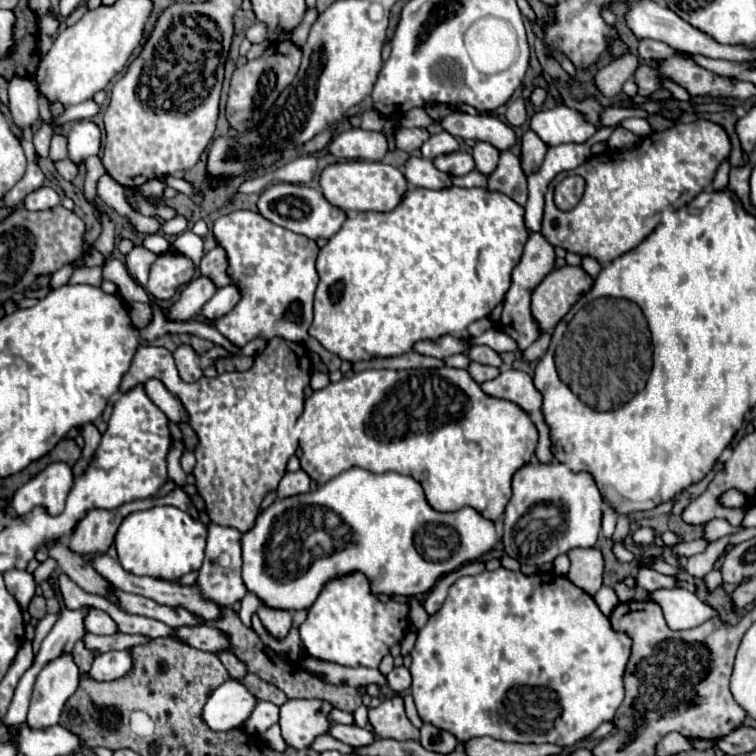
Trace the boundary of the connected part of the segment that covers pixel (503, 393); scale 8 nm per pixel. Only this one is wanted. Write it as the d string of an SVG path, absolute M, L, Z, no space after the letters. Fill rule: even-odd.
M517 369L503 371L497 379L483 383L481 389L491 397L513 401L515 405L519 405L529 415L541 413L543 397L535 389L533 379L523 371L517 371Z

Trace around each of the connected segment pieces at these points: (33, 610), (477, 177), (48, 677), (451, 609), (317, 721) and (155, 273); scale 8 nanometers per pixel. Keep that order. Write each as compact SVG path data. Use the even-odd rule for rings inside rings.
M35 595L31 605L29 605L29 613L35 617L35 619L43 619L45 617L45 597L43 595Z
M471 171L471 173L461 175L461 177L451 175L451 181L457 187L485 187L487 185L487 175L483 175L479 171Z
M61 653L37 675L27 723L37 729L57 725L65 701L77 691L81 671L71 653Z
M499 567L497 571L483 571L473 577L459 577L451 587L449 595L443 603L443 607L429 617L427 625L419 629L415 647L411 651L413 663L409 667L413 675L411 693L419 711L419 717L425 723L431 723L443 731L453 733L459 741L467 741L471 737L493 737L499 741L517 741L517 743L553 743L559 747L573 747L575 743L587 739L603 721L611 721L619 709L619 705L625 699L625 685L623 675L627 669L627 661L631 657L633 641L627 633L619 633L611 627L609 617L605 617L595 603L595 599L573 585L567 577L555 575L555 573L535 573L535 575L523 575L521 571L509 571L505 567Z
M289 699L279 707L279 725L281 725L281 735L287 741L287 745L295 749L305 749L311 745L311 741L317 735L327 733L327 727L331 723L327 721L327 713L331 711L331 703L319 701L319 699Z
M163 253L151 265L147 291L159 301L169 301L179 287L183 287L193 279L193 271L195 265L189 257L179 253L177 255Z

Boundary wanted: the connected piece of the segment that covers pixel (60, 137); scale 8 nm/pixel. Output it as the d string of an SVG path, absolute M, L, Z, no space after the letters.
M55 133L55 135L53 135L49 157L51 157L53 161L59 161L59 159L65 159L65 157L67 157L67 137L65 137L63 133Z

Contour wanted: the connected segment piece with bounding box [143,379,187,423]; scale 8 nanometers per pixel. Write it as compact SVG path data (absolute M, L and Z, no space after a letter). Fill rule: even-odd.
M149 379L143 385L147 397L169 417L169 421L179 423L179 421L187 421L187 413L183 411L181 403L163 387L163 383L159 383L157 379Z

